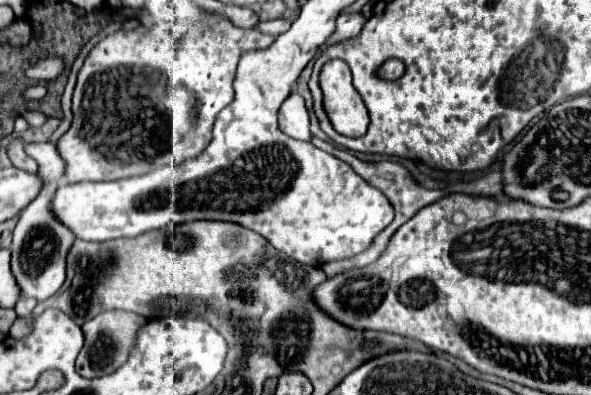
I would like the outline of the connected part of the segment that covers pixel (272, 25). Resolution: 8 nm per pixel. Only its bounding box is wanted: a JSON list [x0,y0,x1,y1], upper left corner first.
[255,18,292,37]

